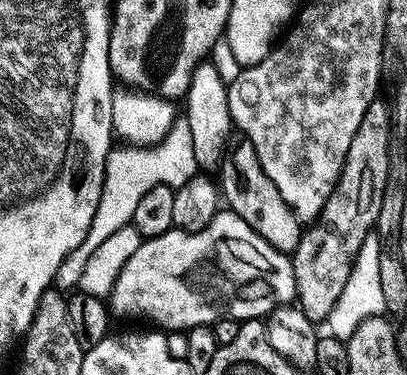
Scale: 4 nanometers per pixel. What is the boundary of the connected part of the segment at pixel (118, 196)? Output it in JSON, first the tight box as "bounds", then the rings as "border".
{"bounds":[55,118,197,293],"border":[[[177,118],[168,136],[153,147],[117,146],[109,153],[106,161],[104,192],[102,201],[98,203],[98,213],[94,213],[94,221],[82,245],[78,245],[78,249],[74,249],[74,253],[70,253],[70,257],[66,257],[66,261],[62,261],[62,265],[58,267],[55,290],[68,293],[79,288],[82,273],[85,272],[86,265],[89,264],[90,257],[94,254],[94,249],[98,249],[98,245],[102,245],[102,241],[106,241],[110,233],[118,233],[118,229],[131,224],[134,209],[138,206],[138,197],[142,197],[142,193],[154,189],[154,185],[170,185],[173,189],[177,189],[186,185],[197,174],[194,141],[190,137],[190,125],[187,118]]]}

